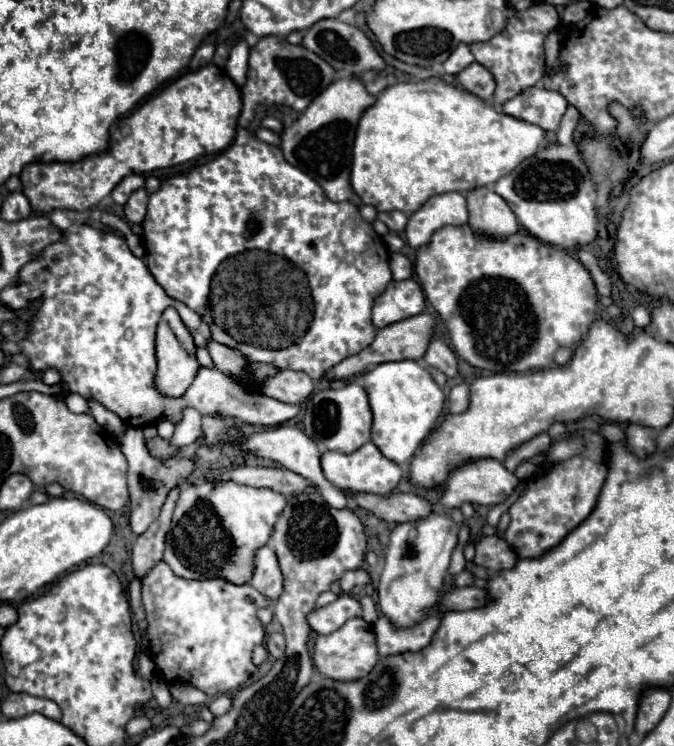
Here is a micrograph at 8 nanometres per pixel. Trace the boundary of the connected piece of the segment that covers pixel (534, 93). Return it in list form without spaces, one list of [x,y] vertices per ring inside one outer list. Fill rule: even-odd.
[[[531,86],[529,90],[517,94],[515,98],[503,104],[505,114],[537,124],[549,134],[553,134],[559,128],[565,110],[567,100],[559,92],[547,90],[543,86]]]

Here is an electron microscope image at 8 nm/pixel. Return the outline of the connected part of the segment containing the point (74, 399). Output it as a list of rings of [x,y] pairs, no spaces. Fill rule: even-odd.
[[[69,394],[69,396],[65,398],[65,404],[67,404],[67,408],[69,408],[71,412],[75,412],[75,414],[87,414],[87,412],[89,412],[87,400],[81,398],[79,394]]]

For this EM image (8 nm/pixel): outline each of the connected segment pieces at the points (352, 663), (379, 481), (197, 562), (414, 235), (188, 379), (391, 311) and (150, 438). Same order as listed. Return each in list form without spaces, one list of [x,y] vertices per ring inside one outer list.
[[[363,618],[347,620],[339,630],[317,636],[313,648],[313,664],[315,668],[333,680],[359,680],[365,678],[377,662],[377,646],[375,646],[375,632],[373,626],[367,624]]]
[[[373,442],[363,444],[357,452],[343,454],[343,452],[323,452],[321,454],[321,470],[329,482],[333,482],[339,490],[357,494],[357,492],[373,492],[373,494],[391,494],[399,480],[401,480],[401,468],[387,460],[379,448]]]
[[[231,480],[201,482],[195,486],[185,484],[175,504],[163,560],[175,576],[187,580],[223,578],[231,584],[249,584],[253,576],[253,556],[257,548],[269,542],[273,524],[287,502],[287,496],[275,490],[253,488]]]
[[[461,192],[437,194],[409,216],[405,236],[411,248],[427,246],[435,230],[443,226],[463,226],[467,220],[465,196]]]
[[[165,310],[161,316],[161,322],[157,326],[157,362],[159,362],[159,368],[157,368],[157,376],[155,376],[155,386],[165,396],[179,398],[189,388],[189,384],[195,380],[197,370],[199,370],[199,362],[195,356],[195,344],[187,344],[189,338],[183,338],[183,336],[189,336],[189,332],[187,332],[183,320],[179,318],[177,310]]]
[[[401,280],[391,282],[385,292],[375,300],[373,306],[373,324],[377,328],[385,328],[393,322],[405,320],[409,316],[421,314],[425,310],[425,294],[417,280]]]
[[[155,426],[145,428],[145,430],[143,430],[143,434],[145,434],[145,444],[147,444],[147,448],[149,448],[149,452],[151,452],[153,456],[167,458],[167,456],[171,456],[171,454],[173,454],[173,448],[169,446],[169,442],[157,436]]]

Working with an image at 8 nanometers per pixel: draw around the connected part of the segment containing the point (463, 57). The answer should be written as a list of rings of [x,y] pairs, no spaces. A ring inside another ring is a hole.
[[[459,44],[459,48],[449,56],[449,60],[443,64],[443,68],[445,68],[447,74],[455,76],[455,74],[459,74],[461,70],[465,70],[473,62],[475,62],[475,58],[473,58],[469,46],[467,44]]]

